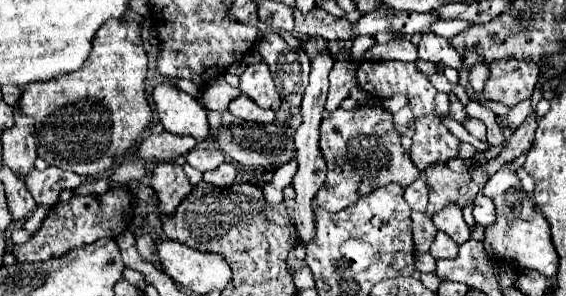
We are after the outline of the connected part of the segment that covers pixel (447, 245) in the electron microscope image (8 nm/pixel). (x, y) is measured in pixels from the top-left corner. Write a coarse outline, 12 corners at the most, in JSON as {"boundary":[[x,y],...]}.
{"boundary":[[437,232],[433,258],[455,258],[459,246],[445,232]]}

